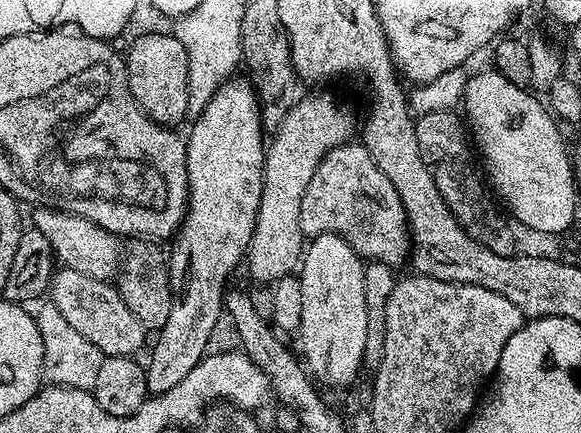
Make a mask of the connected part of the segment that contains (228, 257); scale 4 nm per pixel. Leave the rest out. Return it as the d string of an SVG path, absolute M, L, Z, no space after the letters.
M231 77L215 91L200 118L193 120L194 127L186 139L186 172L190 190L186 201L186 216L182 226L173 236L174 248L169 248L170 264L170 300L172 309L168 321L164 321L162 330L157 332L154 348L150 351L150 363L145 364L146 390L150 395L168 393L168 389L180 385L188 373L207 354L206 346L214 335L214 326L218 318L224 315L224 300L228 294L226 282L230 274L245 260L250 250L252 233L260 209L262 196L262 165L264 162L264 128L258 97L249 78Z

